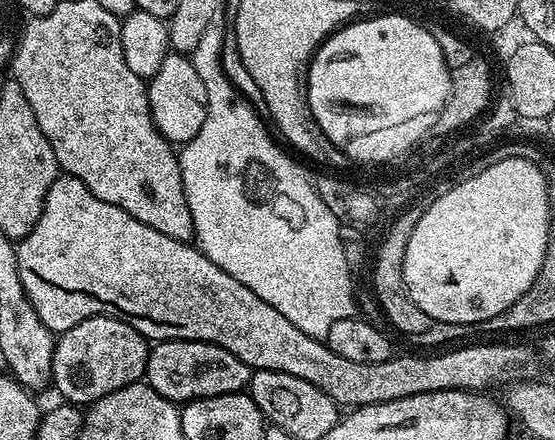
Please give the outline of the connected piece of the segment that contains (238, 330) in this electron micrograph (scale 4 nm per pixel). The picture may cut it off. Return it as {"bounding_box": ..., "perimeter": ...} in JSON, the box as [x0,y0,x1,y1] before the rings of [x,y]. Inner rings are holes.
{"bounding_box":[16,175,533,407],"perimeter":[[[58,175],[53,180],[47,191],[43,215],[39,215],[39,223],[35,223],[35,227],[31,227],[31,231],[22,241],[16,242],[16,247],[19,279],[23,279],[23,291],[27,291],[27,299],[31,303],[31,307],[35,307],[35,315],[39,315],[39,319],[43,321],[43,327],[47,327],[54,335],[65,333],[71,327],[75,327],[75,323],[83,323],[83,319],[114,317],[131,327],[135,327],[135,331],[139,331],[153,343],[159,341],[211,343],[215,347],[223,347],[223,351],[231,351],[231,355],[235,355],[235,359],[243,359],[243,363],[247,363],[250,370],[283,371],[287,375],[307,379],[307,383],[319,387],[319,391],[323,391],[323,395],[330,397],[339,407],[391,403],[395,399],[407,399],[407,395],[419,395],[427,391],[443,391],[444,389],[489,391],[492,385],[505,387],[510,383],[526,380],[530,376],[529,368],[533,365],[532,355],[521,345],[465,345],[462,349],[453,349],[450,353],[437,353],[434,357],[400,357],[400,355],[394,355],[379,363],[359,363],[351,359],[343,359],[343,355],[335,355],[335,351],[331,351],[331,347],[326,345],[322,338],[312,337],[303,331],[299,331],[299,327],[295,327],[295,323],[289,322],[285,316],[279,315],[279,311],[275,311],[275,307],[271,307],[271,303],[263,303],[263,299],[259,299],[259,295],[255,295],[255,291],[251,291],[251,287],[243,287],[243,283],[239,283],[239,279],[231,279],[231,275],[227,275],[227,271],[223,271],[223,267],[215,267],[215,263],[211,263],[211,259],[207,259],[207,255],[202,253],[196,244],[171,239],[171,235],[162,235],[161,232],[155,231],[155,227],[147,227],[147,223],[139,223],[139,219],[127,215],[127,211],[123,211],[111,203],[103,203],[103,199],[91,195],[91,191],[87,191],[87,187],[82,181],[68,175]]]}

